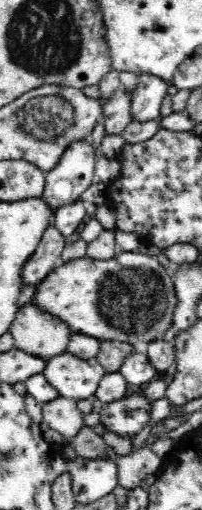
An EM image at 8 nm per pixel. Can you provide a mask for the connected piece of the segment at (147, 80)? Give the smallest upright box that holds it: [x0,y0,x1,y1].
[131,73,168,121]

